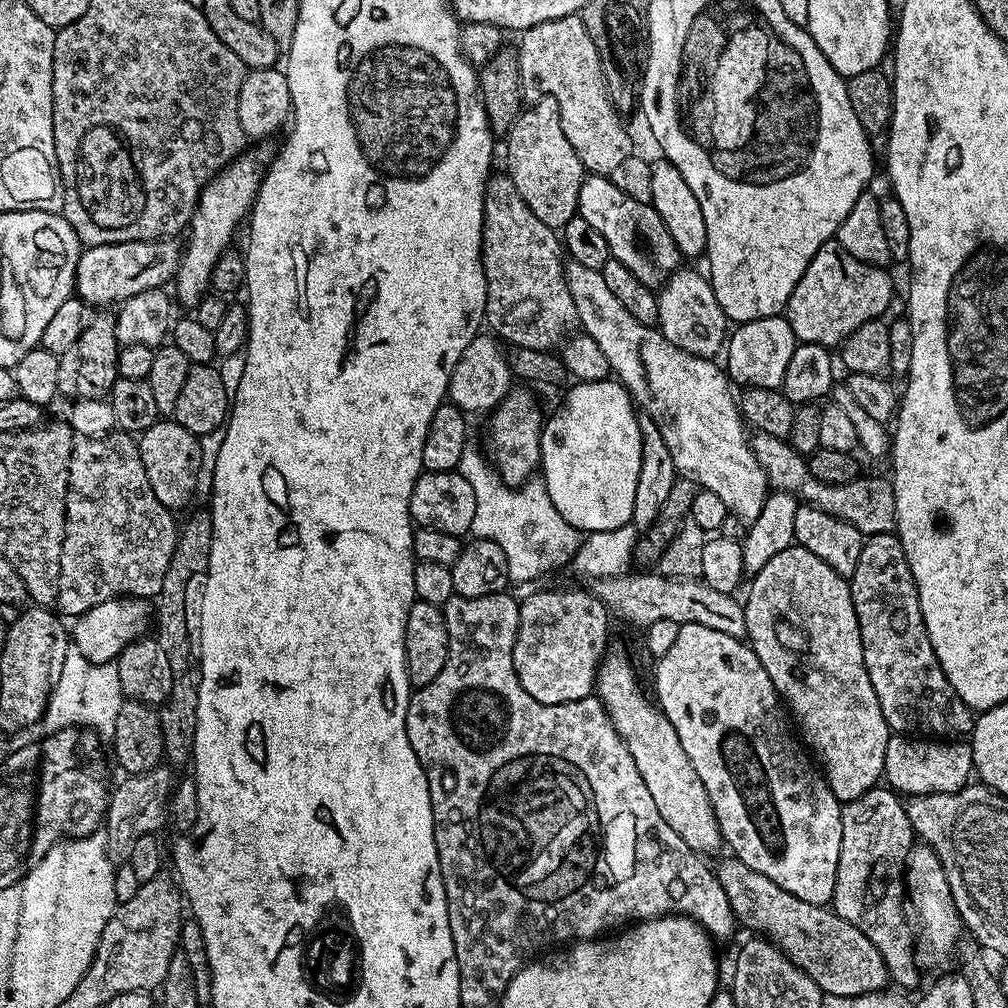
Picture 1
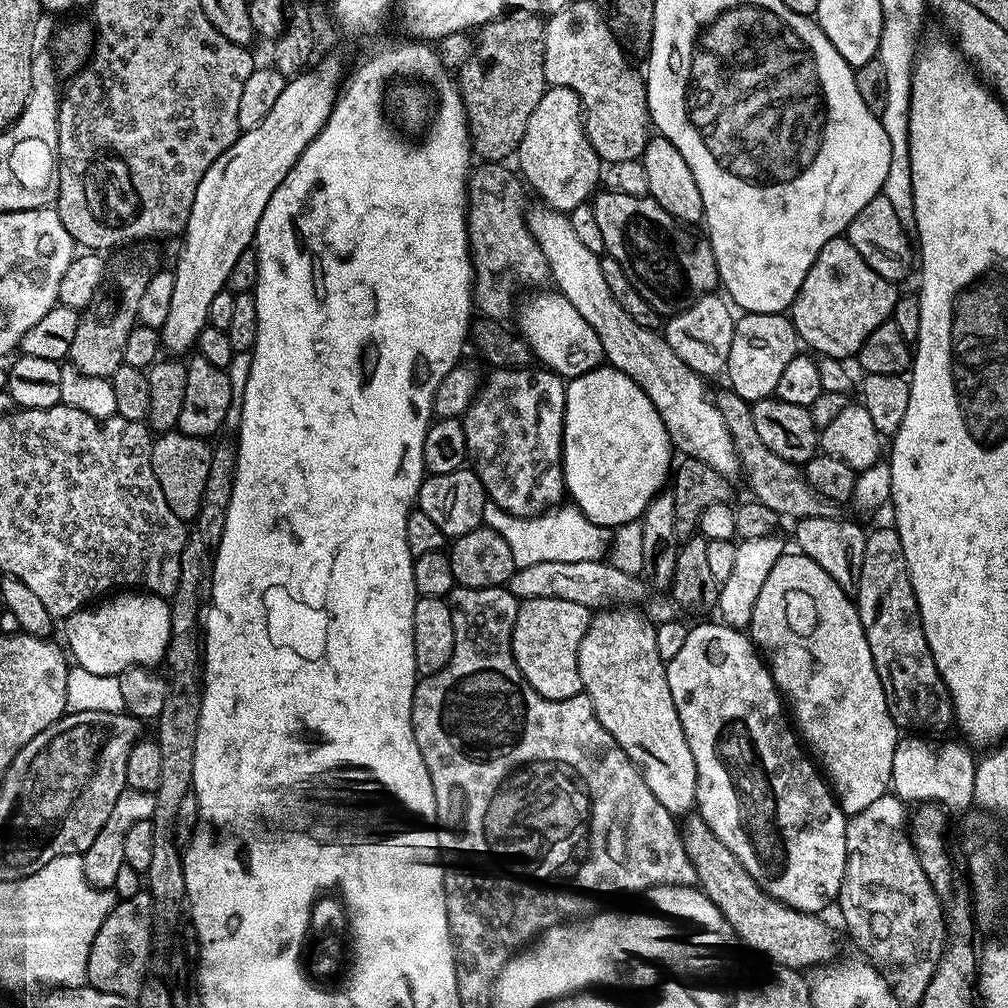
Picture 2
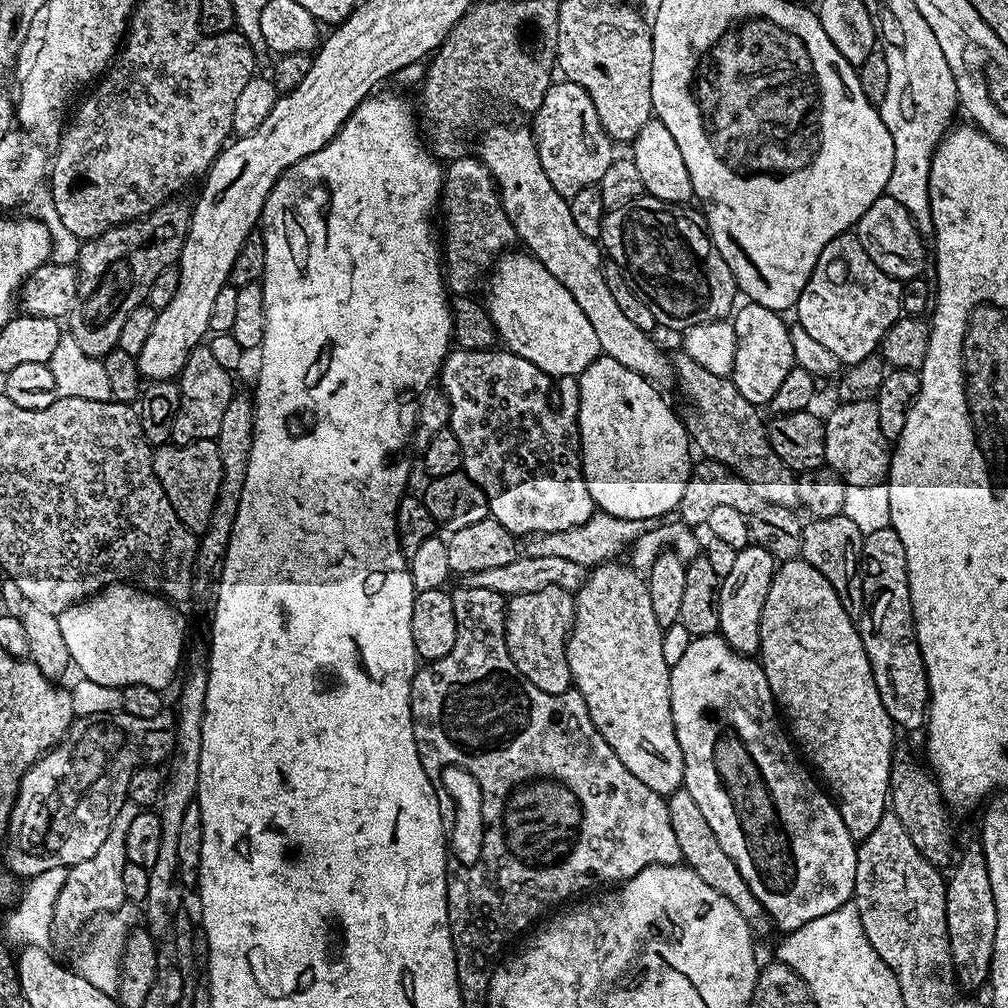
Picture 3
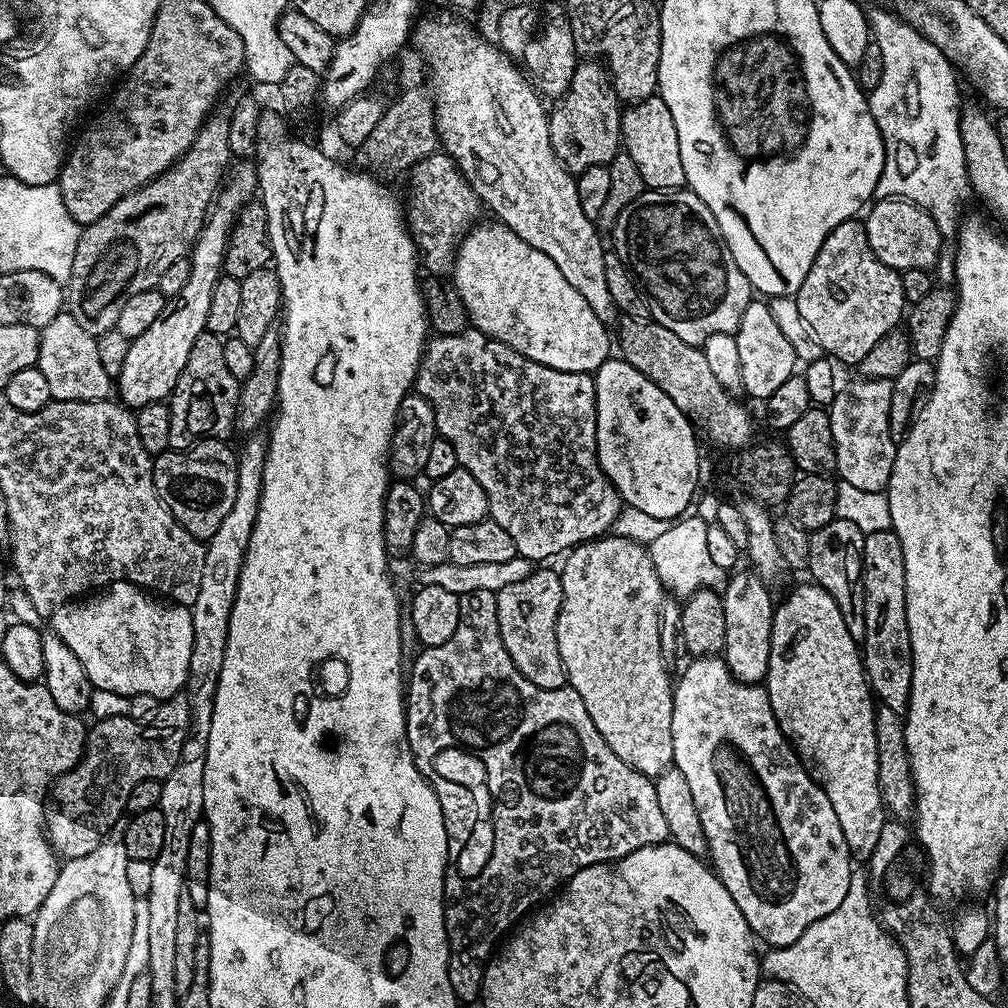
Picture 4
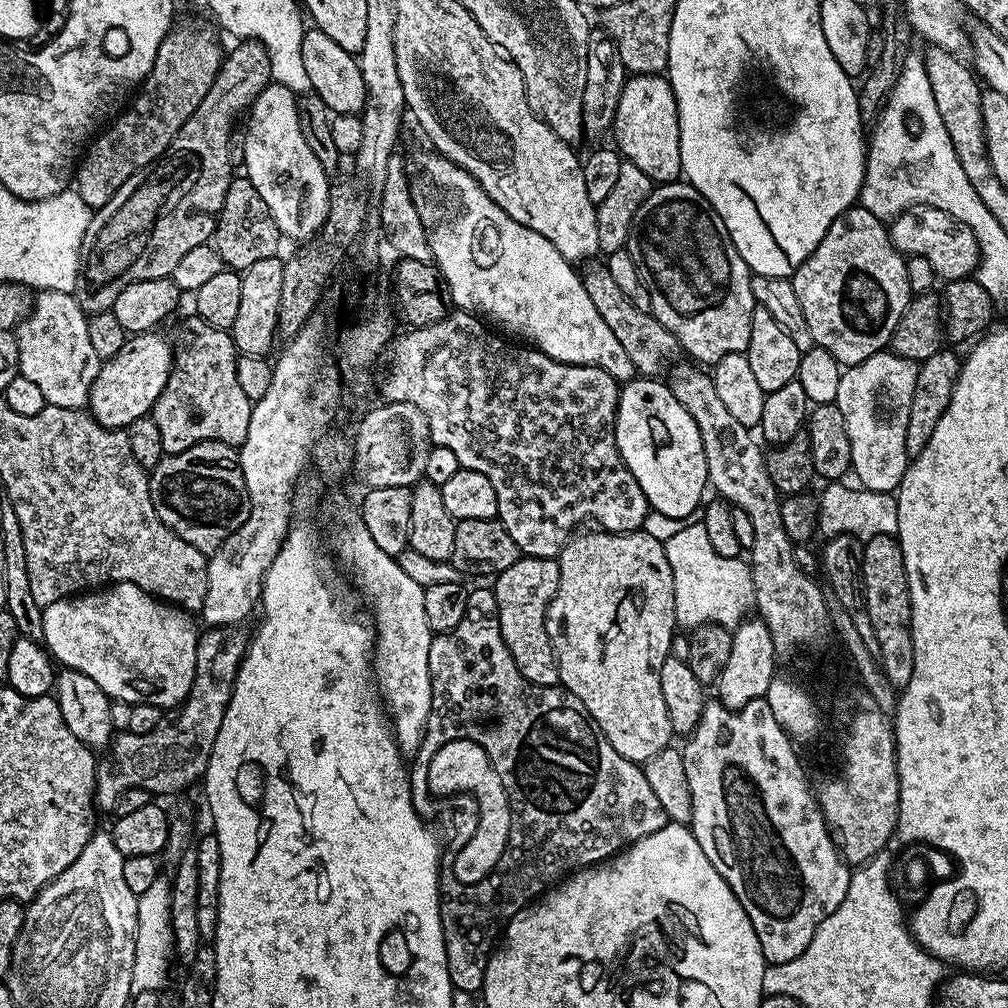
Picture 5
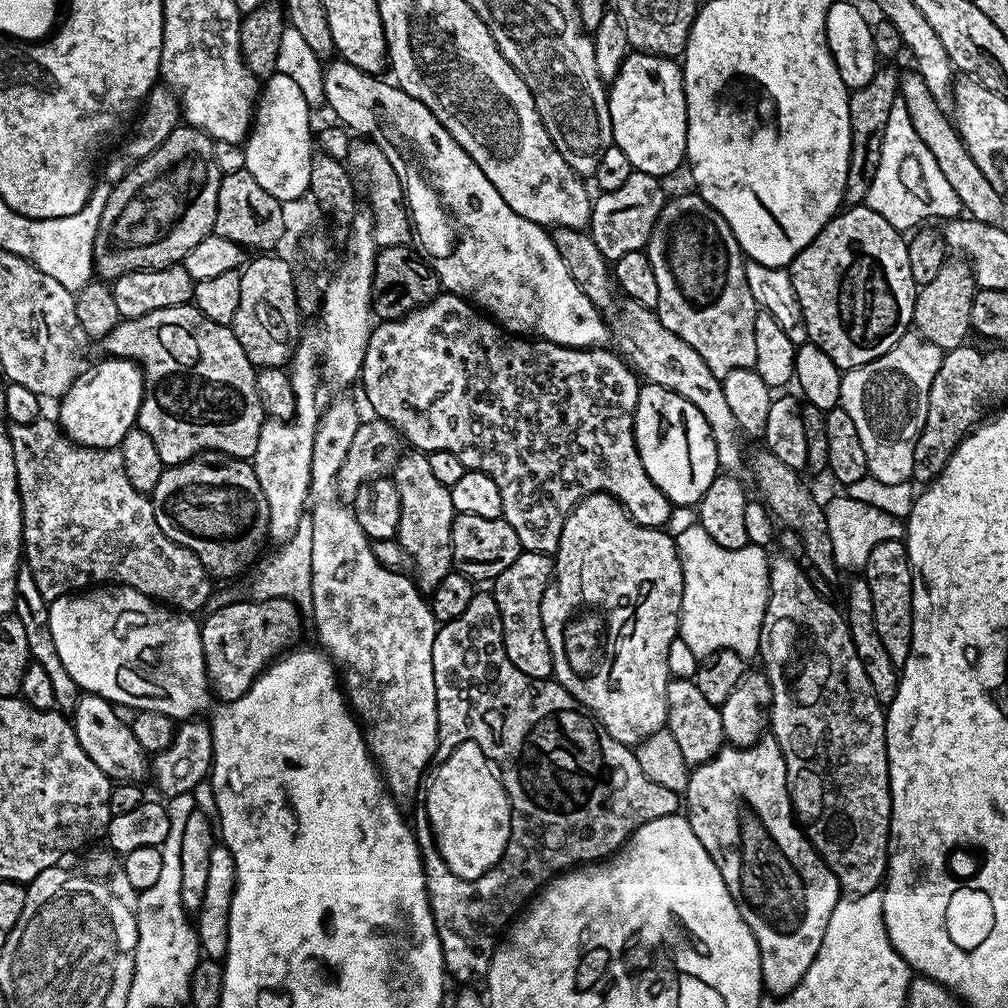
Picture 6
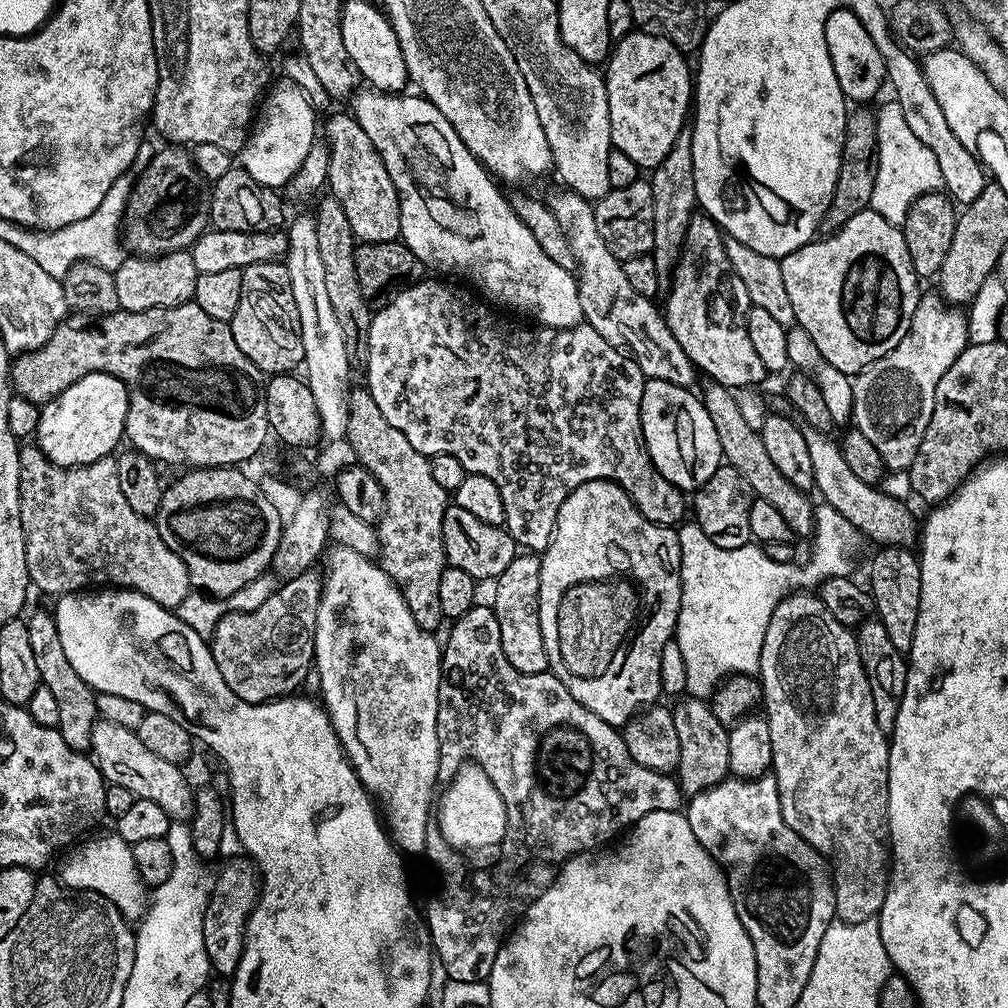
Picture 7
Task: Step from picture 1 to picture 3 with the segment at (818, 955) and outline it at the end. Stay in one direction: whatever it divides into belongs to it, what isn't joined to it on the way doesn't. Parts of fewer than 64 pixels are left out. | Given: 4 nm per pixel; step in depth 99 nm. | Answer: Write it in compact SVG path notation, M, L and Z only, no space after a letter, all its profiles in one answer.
M681 786L678 791L667 796L666 803L670 814L670 826L674 830L674 838L678 842L681 861L690 870L694 870L694 874L698 874L698 878L702 878L702 882L706 882L706 886L718 890L718 894L722 894L722 898L734 902L738 914L742 914L742 918L746 918L753 933L773 931L774 925L772 919L768 917L768 912L762 906L762 902L758 902L758 898L754 898L750 886L746 886L746 878L742 878L742 874L738 874L738 866L734 866L730 854L726 854L726 850L722 850L722 842L718 842L714 830L710 830L706 817L702 815L698 802L694 802L690 790Z

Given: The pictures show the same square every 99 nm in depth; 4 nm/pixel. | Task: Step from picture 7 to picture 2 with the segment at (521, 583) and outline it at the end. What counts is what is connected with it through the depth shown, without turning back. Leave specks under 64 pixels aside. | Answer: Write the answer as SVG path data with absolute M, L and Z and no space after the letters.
M534 598L523 601L516 609L516 621L512 627L512 657L526 682L542 698L565 700L581 695L582 678L578 670L578 646L586 634L593 613L578 602L566 602L566 598Z

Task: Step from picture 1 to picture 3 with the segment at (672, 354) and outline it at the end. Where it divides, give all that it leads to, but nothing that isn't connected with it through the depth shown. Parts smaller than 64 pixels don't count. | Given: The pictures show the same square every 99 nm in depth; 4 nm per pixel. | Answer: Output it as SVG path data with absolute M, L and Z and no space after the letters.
M494 125L481 140L479 137L478 159L496 179L500 201L514 226L517 241L574 294L574 302L578 302L582 314L586 314L590 326L594 326L594 334L598 334L601 353L614 358L614 362L622 362L622 366L642 374L657 386L664 386L667 380L669 383L674 376L673 363L664 357L663 350L652 341L653 337L638 330L638 326L622 314L618 302L614 302L614 294L610 294L610 286L606 286L601 245L586 238L586 234L581 234L578 226L574 226L568 200L550 186L550 178L546 178L546 170L542 170L531 131L527 127L512 129Z

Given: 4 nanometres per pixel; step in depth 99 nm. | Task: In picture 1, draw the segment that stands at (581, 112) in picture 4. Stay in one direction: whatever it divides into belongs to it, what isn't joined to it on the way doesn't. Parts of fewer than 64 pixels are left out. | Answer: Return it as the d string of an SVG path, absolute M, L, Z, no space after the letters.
M541 95L537 104L523 109L512 127L507 129L508 168L506 174L518 186L522 202L534 210L535 216L546 226L563 230L570 218L578 215L578 194L586 178L584 164L574 146L562 132L562 118L558 102L552 96Z

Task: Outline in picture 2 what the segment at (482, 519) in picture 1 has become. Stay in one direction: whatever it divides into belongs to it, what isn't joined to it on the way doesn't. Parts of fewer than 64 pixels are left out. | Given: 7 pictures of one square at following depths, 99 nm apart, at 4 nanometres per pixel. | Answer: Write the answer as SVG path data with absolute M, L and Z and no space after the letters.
M488 502L484 505L484 524L510 542L510 554L514 554L517 568L534 566L538 562L590 562L601 559L609 551L613 533L590 522L580 508L564 507L549 507L539 516L515 516Z

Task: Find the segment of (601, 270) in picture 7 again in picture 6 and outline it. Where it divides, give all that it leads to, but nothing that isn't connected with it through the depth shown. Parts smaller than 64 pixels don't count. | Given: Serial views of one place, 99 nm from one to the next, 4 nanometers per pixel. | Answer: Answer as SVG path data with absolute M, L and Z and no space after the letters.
M624 298L619 301L615 312L616 317L610 320L610 336L614 344L616 340L615 351L647 383L662 386L686 398L686 402L694 402L694 406L698 406L699 413L702 414L702 418L706 418L710 428L719 467L728 474L736 474L740 467L743 469L746 464L746 451L744 452L744 444L740 441L742 431L739 419L734 418L733 411L726 402L721 377L715 376L710 366L702 362L694 346L686 346L686 342L682 342L678 334L666 330L666 326L662 326L659 316L653 309Z

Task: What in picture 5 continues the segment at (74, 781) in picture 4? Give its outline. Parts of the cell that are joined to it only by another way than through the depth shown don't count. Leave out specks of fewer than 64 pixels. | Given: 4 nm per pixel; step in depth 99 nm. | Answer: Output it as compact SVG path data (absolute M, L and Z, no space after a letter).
M240 626L230 628L208 628L196 642L196 669L194 670L194 682L191 683L190 694L184 703L175 711L169 711L159 722L159 726L150 734L134 734L127 730L115 735L111 741L108 754L110 764L104 765L96 774L95 799L101 809L115 809L116 795L123 788L144 788L151 792L153 797L172 796L183 788L188 788L192 783L199 781L208 768L210 754L214 750L214 742L218 738L218 730L222 726L222 718L226 714L226 706L232 697L232 691L236 685L236 675L240 669L240 663L244 661L244 652L248 648L249 633Z

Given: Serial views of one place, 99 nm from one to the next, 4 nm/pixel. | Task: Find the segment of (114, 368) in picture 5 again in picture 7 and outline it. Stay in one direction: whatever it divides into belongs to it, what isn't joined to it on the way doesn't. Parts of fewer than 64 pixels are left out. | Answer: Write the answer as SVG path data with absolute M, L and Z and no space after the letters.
M101 372L86 374L78 378L74 386L62 390L62 394L58 394L40 408L40 421L34 435L34 444L42 450L42 454L50 463L63 468L77 468L83 464L98 462L103 456L112 456L121 447L120 440L122 444L125 439L127 409L128 391L121 380Z

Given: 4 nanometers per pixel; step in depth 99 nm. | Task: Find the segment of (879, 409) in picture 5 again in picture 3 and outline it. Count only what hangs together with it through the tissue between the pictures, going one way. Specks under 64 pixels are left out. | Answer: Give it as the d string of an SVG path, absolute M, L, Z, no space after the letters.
M875 399L849 404L837 403L824 420L826 434L825 465L833 468L848 486L874 486L885 483L890 463L890 440L878 426Z

